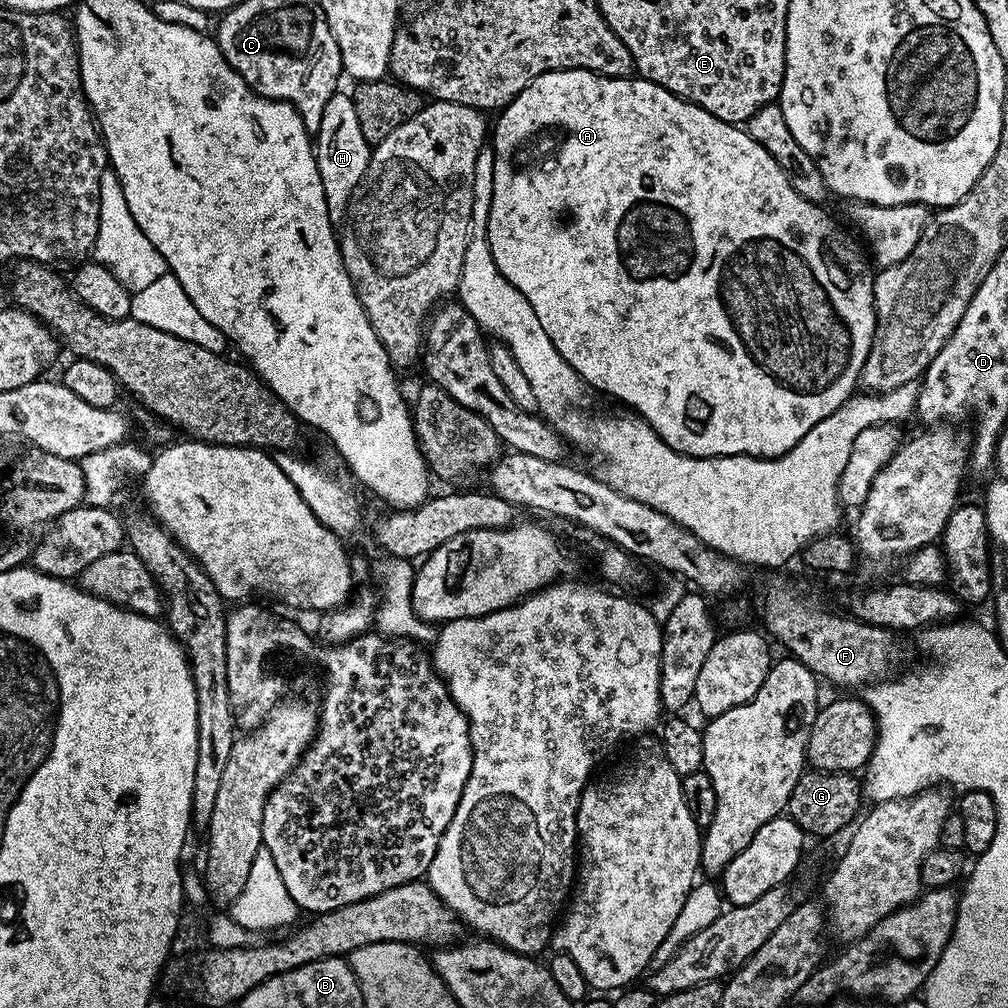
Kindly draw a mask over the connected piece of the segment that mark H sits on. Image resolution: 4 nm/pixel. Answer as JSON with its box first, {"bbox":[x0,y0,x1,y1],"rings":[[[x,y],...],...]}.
{"bbox":[314,94,372,221],"rings":[[[337,94],[330,98],[330,102],[326,102],[326,110],[322,110],[320,128],[314,133],[314,147],[328,212],[333,221],[343,221],[348,215],[350,198],[362,182],[366,166],[372,157],[372,148],[366,138],[362,138],[362,129],[358,127],[358,114],[354,111],[351,95]]]}

